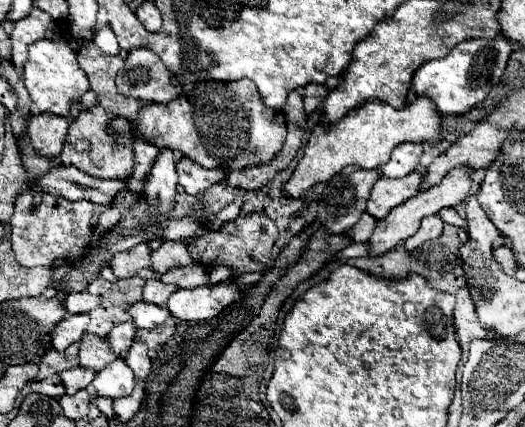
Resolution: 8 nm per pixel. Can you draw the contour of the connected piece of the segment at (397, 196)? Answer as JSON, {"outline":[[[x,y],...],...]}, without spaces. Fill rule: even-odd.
{"outline":[[[410,173],[402,179],[380,177],[370,191],[366,213],[370,213],[374,219],[384,219],[390,213],[390,209],[414,197],[420,191],[422,181],[424,173]]]}

